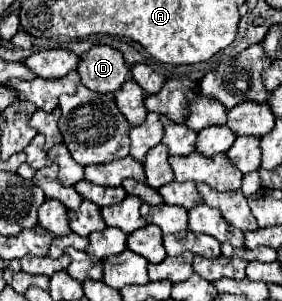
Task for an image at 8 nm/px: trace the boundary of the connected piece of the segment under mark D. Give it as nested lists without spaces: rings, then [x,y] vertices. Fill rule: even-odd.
[[[94,45],[78,65],[80,81],[98,93],[114,93],[130,77],[122,53],[110,45]]]

